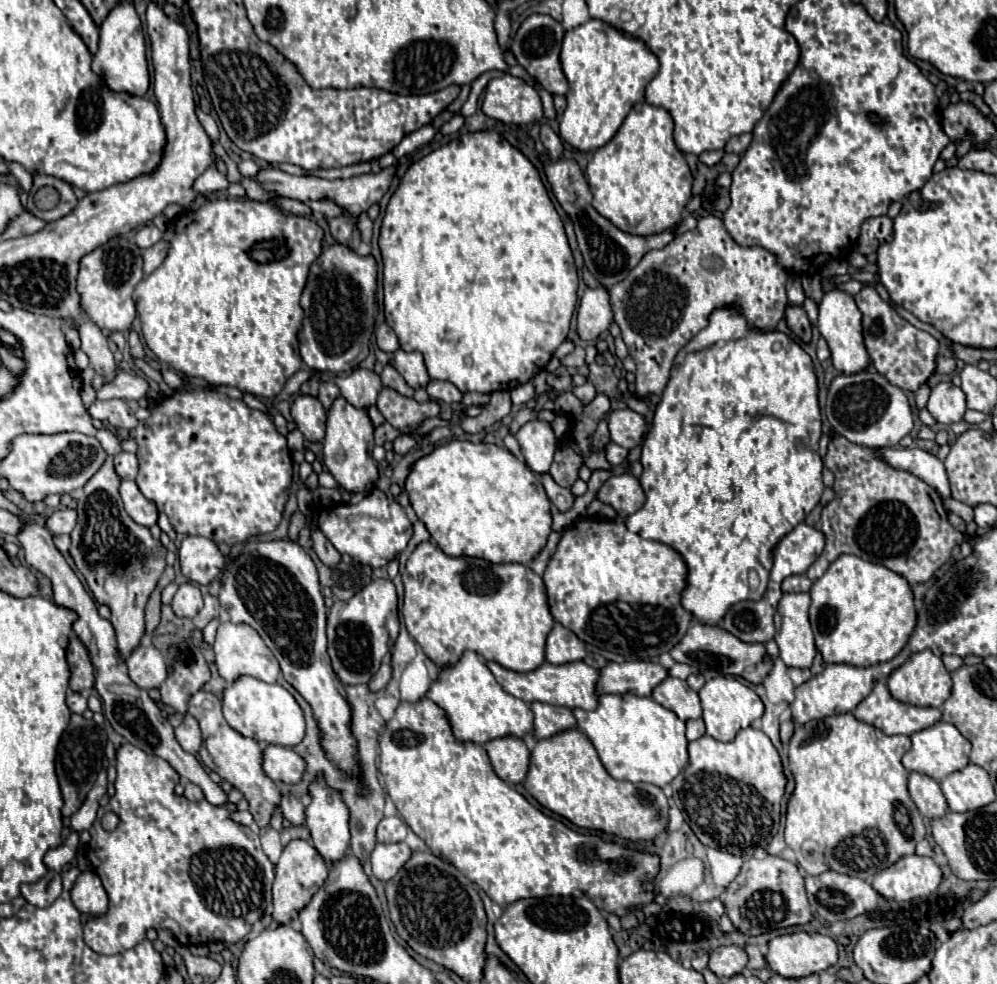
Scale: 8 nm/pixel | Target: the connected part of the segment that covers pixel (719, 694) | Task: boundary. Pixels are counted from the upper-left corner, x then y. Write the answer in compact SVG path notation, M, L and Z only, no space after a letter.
M714 677L704 683L698 695L702 701L702 719L706 723L706 733L718 741L732 741L740 729L750 727L752 721L760 719L764 713L760 697L734 677Z

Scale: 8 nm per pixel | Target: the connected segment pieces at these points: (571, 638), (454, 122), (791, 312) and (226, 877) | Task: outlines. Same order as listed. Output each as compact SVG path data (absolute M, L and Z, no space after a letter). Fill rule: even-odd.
M556 623L546 641L546 661L560 665L560 663L582 661L584 657L586 657L584 643L568 627Z
M460 114L454 115L454 117L445 123L440 129L439 132L442 133L443 135L451 135L456 132L458 132L461 127L464 125L464 117Z
M788 305L786 307L786 321L788 321L788 327L796 333L796 337L800 337L804 343L810 341L812 325L810 325L810 319L808 319L804 307Z
M122 743L118 749L116 771L116 793L106 807L98 809L98 819L90 827L94 841L90 859L110 897L110 907L104 917L90 919L84 925L86 945L102 955L122 953L138 945L148 929L168 929L182 945L242 941L250 933L252 923L260 919L272 903L274 865L264 855L258 833L232 821L236 805L230 801L228 805L212 805L208 801L188 801L186 797L176 795L172 785L174 779L180 777L172 765L130 743ZM106 811L116 813L120 819L114 831L104 831L100 825Z

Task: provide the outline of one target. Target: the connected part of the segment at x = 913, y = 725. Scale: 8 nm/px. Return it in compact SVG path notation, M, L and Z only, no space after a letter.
M876 681L870 695L862 699L854 711L862 723L874 725L886 735L912 735L940 721L942 713L934 707L914 707L896 701L884 681Z

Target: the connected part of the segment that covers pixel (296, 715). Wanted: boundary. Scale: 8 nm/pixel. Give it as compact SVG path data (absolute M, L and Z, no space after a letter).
M242 675L224 689L222 695L224 719L244 737L256 739L258 743L276 743L294 747L304 739L304 713L296 699L278 683L270 685L256 677Z

